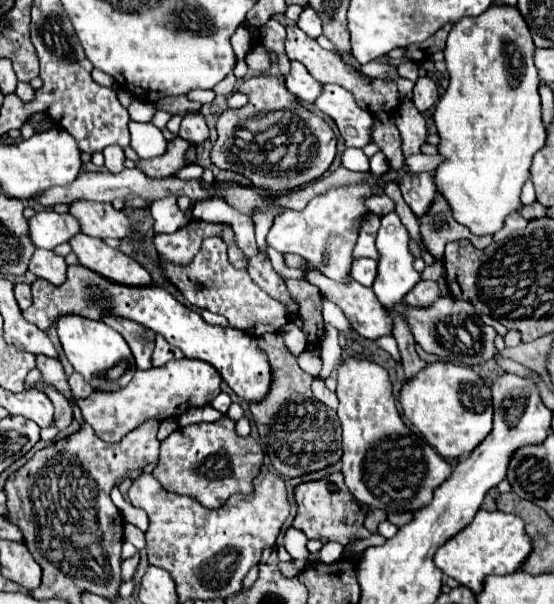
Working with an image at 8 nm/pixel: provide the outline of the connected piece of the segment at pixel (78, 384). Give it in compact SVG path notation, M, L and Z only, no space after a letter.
M74 372L74 374L68 378L68 382L70 382L70 388L72 388L72 392L74 392L76 398L86 398L86 396L90 396L90 394L94 392L94 388L88 386L86 380L84 380L78 372Z

